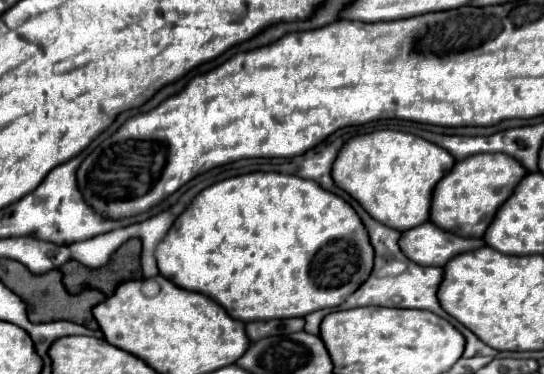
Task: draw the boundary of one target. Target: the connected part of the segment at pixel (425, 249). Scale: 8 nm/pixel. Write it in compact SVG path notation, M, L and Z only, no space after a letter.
M426 222L410 228L400 238L402 252L422 266L446 266L454 256L486 246L484 238L464 238Z

